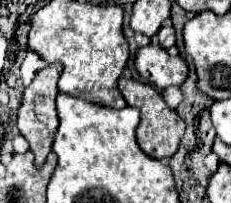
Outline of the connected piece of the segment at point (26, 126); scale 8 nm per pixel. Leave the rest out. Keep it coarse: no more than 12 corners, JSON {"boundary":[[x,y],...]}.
{"boundary":[[62,65],[26,87],[18,129],[40,169],[58,127],[54,99]]}

